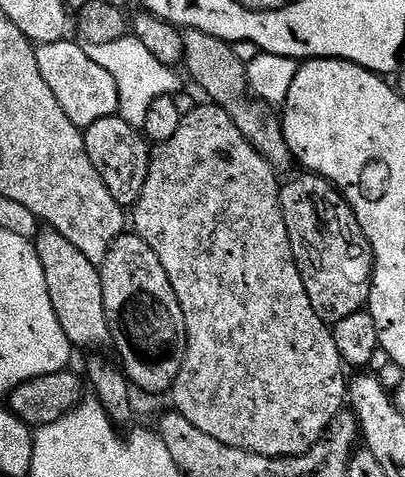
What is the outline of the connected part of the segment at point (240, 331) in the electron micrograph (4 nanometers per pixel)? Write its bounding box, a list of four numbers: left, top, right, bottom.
[132,105,348,458]

